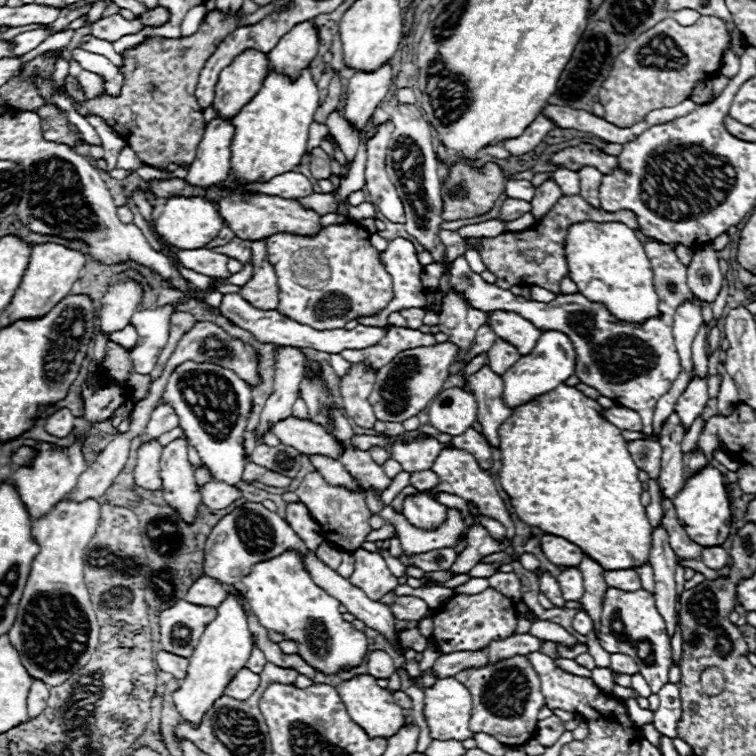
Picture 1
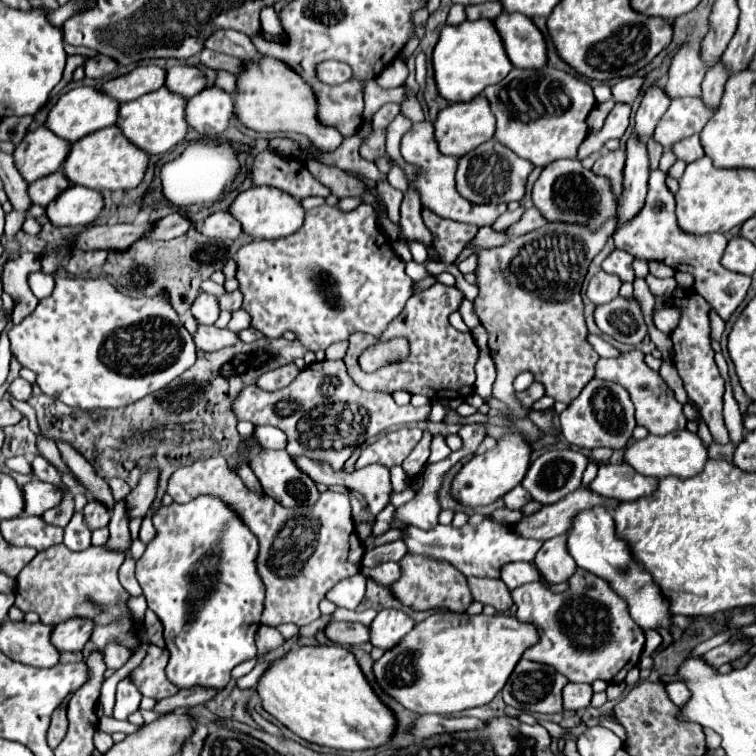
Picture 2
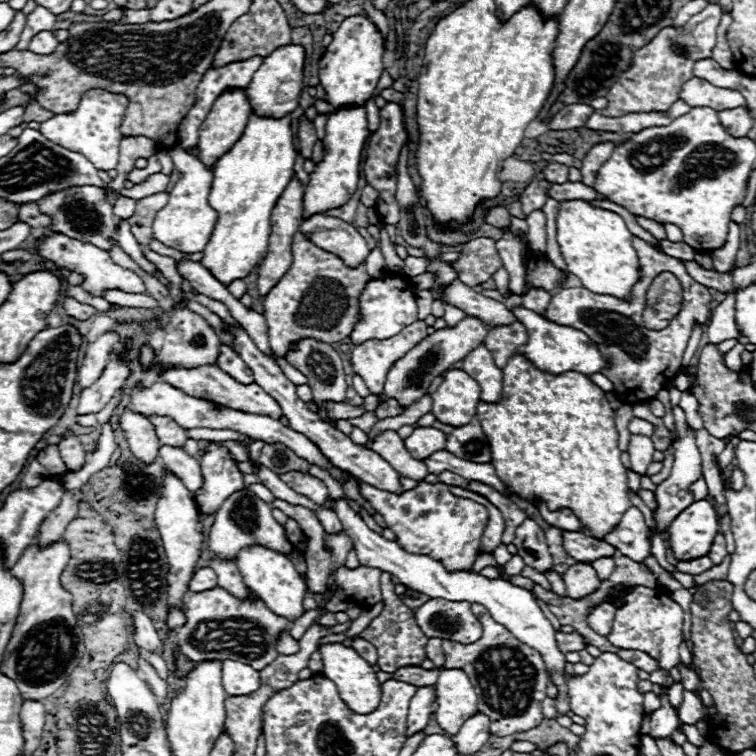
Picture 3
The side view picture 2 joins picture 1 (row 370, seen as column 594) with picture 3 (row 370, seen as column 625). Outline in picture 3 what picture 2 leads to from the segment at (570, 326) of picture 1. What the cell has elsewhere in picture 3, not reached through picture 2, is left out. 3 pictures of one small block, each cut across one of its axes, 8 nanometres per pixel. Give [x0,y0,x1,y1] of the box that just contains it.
[544,236,712,404]

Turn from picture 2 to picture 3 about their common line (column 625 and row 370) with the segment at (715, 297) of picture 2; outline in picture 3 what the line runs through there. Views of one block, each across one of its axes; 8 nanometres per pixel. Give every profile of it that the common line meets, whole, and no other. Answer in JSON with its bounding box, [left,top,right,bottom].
[218,344,254,384]

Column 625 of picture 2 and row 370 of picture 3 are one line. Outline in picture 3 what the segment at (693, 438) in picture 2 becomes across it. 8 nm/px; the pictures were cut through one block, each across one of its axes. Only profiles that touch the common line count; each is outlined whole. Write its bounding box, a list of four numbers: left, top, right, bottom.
[432,370,480,426]

